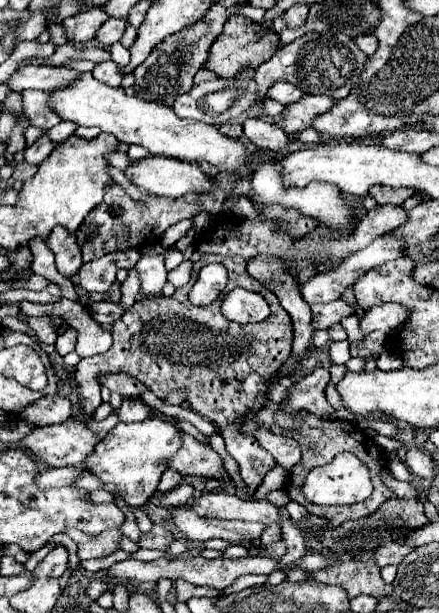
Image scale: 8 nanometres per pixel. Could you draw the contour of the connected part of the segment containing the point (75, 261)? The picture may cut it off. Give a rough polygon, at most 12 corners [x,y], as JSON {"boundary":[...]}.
{"boundary":[[57,226],[47,238],[59,274],[77,274],[81,262],[73,234]]}

